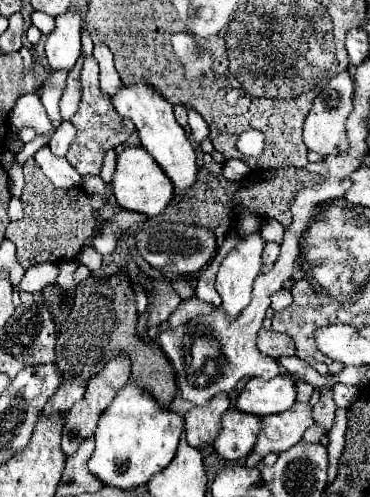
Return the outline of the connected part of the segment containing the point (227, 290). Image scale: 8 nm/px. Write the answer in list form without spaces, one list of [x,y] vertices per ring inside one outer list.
[[[254,232],[242,238],[220,264],[216,290],[222,298],[220,308],[226,312],[228,320],[234,320],[250,302],[252,282],[262,268],[262,248],[264,240],[260,232]]]

